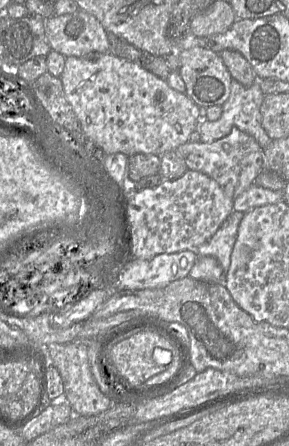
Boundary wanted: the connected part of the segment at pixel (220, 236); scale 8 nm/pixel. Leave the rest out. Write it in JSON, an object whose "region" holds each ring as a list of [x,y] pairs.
{"region":[[[233,210],[229,214],[227,219],[219,227],[219,229],[216,231],[216,233],[208,241],[200,245],[196,251],[196,253],[198,254],[198,257],[212,256],[212,257],[215,257],[220,262],[222,269],[224,271],[224,285],[225,285],[225,276],[230,266],[232,249],[236,241],[238,227],[239,227],[240,221],[243,218],[243,214],[244,214],[243,212],[238,212]]]}

